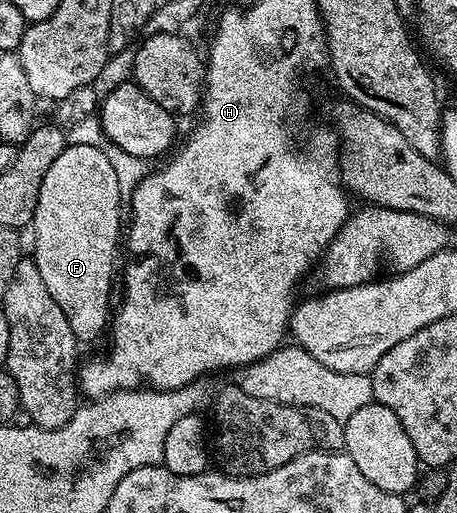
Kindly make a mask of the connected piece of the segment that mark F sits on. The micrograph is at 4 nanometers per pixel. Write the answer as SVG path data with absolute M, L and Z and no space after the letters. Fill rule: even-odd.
M68 143L47 170L39 190L39 202L31 223L34 250L31 252L31 257L39 270L43 284L46 285L59 308L63 310L63 314L67 316L72 334L83 344L97 339L109 326L111 306L109 310L108 302L115 272L117 246L119 250L123 230L121 201L123 195L119 188L119 180L116 179L116 173L112 169L111 160L108 160L105 150L87 144Z

